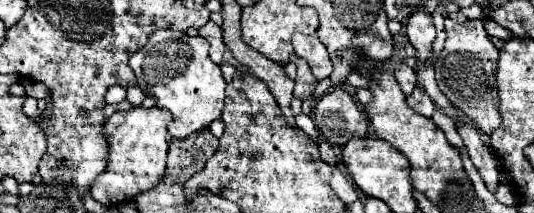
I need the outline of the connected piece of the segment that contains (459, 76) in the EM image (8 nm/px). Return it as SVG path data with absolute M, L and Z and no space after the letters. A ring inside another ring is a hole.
M446 19L446 45L434 65L438 87L442 89L442 93L446 93L446 97L450 97L450 103L458 105L458 109L462 109L462 113L466 113L486 135L502 125L496 85L498 57L500 51L490 43L490 37L480 19L466 23Z

